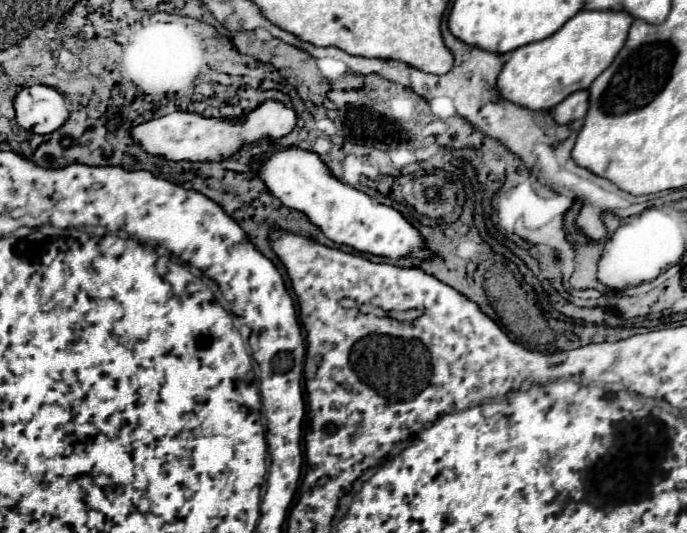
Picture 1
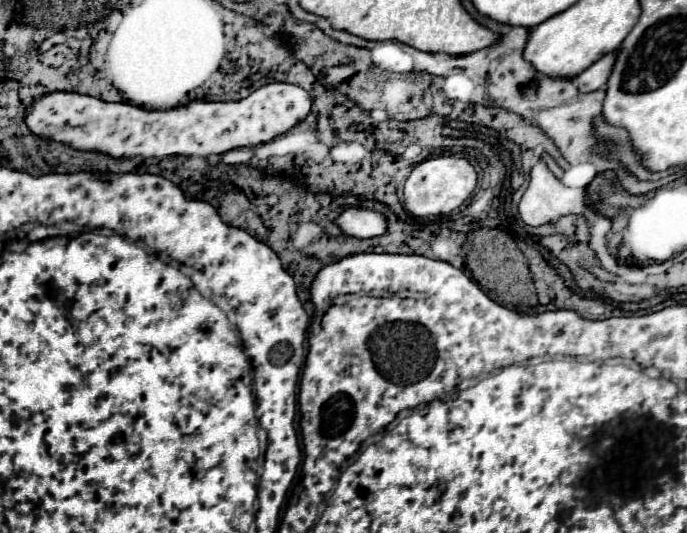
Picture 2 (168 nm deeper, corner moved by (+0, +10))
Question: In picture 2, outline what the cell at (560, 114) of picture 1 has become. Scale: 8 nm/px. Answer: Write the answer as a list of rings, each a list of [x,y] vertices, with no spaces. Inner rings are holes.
[[[613,53],[601,57],[597,63],[593,63],[589,69],[585,69],[585,73],[577,75],[573,79],[573,83],[581,93],[597,91],[599,87],[605,87],[605,81],[609,77],[609,69],[613,69]]]

